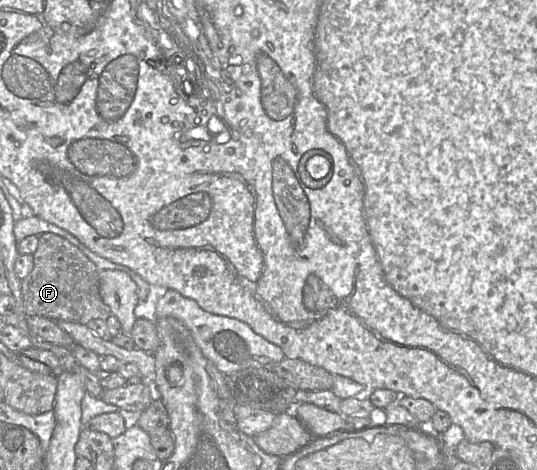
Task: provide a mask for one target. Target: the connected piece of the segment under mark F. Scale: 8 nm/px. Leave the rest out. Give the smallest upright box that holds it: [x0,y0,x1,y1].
[21,232,112,325]

